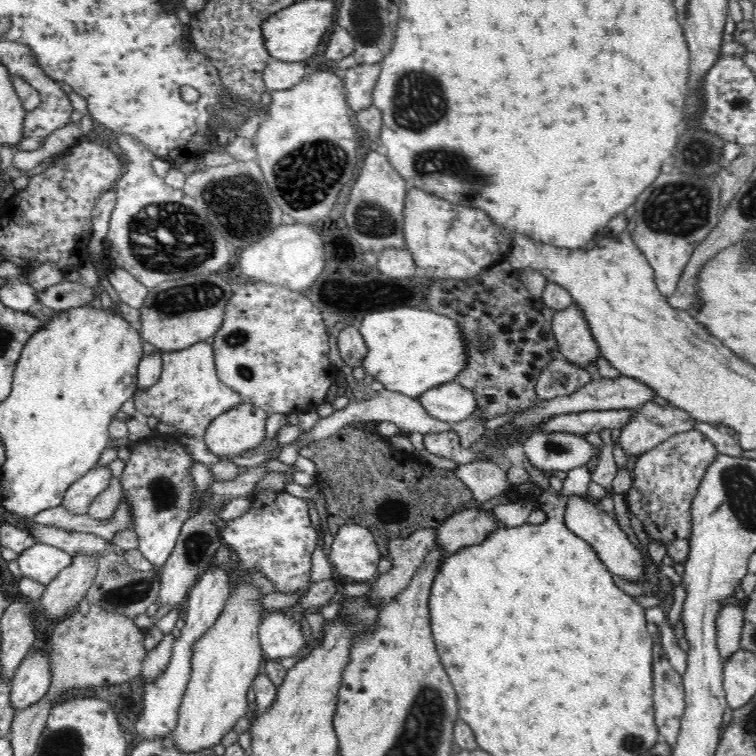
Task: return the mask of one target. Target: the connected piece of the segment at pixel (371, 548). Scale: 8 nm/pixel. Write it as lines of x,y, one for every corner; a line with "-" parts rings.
341,524
328,538
326,552
342,576
356,582
368,582
377,578
380,550
374,536
358,524

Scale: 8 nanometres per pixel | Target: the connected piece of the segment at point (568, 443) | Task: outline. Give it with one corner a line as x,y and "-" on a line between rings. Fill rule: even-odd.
538,432
523,442
529,462
542,472
563,470
599,460
600,450
586,440
584,435
563,432

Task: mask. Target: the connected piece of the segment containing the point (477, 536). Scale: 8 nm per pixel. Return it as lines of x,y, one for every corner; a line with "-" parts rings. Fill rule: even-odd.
475,507
462,508
454,514
450,514
445,522
437,529
436,543
440,543
443,547
444,555
441,562
444,561
446,555
453,553
456,549
460,549
464,545
480,544
500,523
496,521
494,513
488,511
482,512
482,509

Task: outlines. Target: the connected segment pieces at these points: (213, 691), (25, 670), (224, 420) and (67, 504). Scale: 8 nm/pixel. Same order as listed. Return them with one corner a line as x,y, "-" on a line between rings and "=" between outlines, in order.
240,586
238,592
225,598
213,624
189,646
189,674
177,705
177,726
173,734
178,751
192,753
214,749
237,721
250,719
252,706
246,698
260,672
263,652
258,642
258,626
264,616
260,598
262,594
254,586
=
29,651
21,658
10,681
11,703
15,712
39,699
49,686
50,667
48,655
=
243,399
221,411
205,429
207,447
216,456
242,456
266,438
267,412
=
94,467
86,471
80,480
73,481
61,494
61,506
74,514
88,513
88,504
94,502
92,498
96,498
104,488
108,488
110,480
110,467

